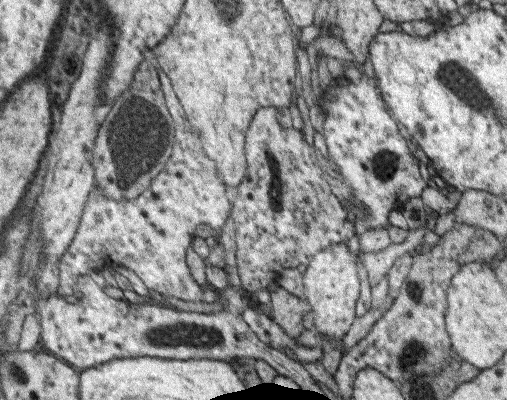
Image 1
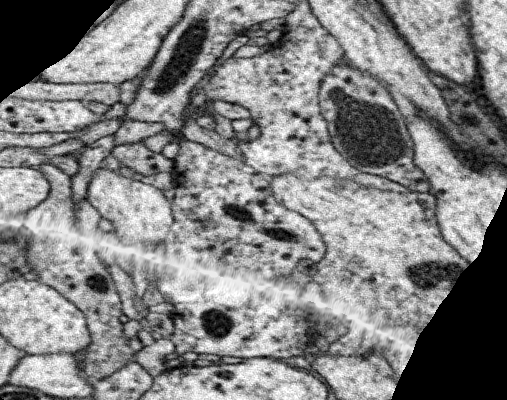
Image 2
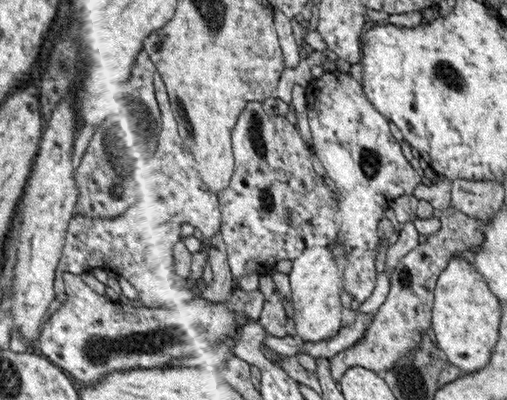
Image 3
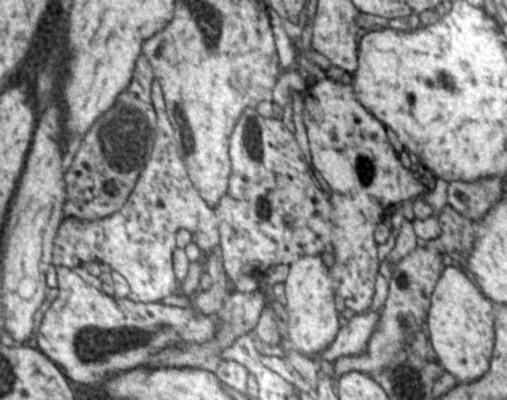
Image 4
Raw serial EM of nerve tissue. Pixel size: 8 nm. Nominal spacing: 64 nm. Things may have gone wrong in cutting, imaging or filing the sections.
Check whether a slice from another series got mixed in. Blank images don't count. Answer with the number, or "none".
none

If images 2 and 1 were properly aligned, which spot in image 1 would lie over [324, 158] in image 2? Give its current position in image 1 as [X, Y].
[178, 161]

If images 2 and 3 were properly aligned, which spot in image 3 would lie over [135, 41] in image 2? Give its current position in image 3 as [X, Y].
[188, 388]

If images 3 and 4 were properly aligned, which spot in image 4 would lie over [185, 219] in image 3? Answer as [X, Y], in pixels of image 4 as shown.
[187, 224]

